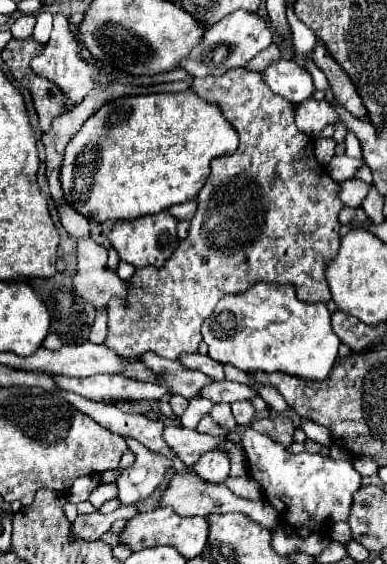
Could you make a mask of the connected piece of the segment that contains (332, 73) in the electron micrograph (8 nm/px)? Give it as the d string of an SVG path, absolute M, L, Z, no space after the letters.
M317 42L317 46L313 48L313 62L327 76L335 100L347 112L351 112L351 116L355 116L355 118L369 118L369 112L367 112L367 108L363 108L363 100L357 94L351 78L347 76L347 72L343 72L343 68L339 68L339 64L331 58L331 54L323 48L321 42Z

